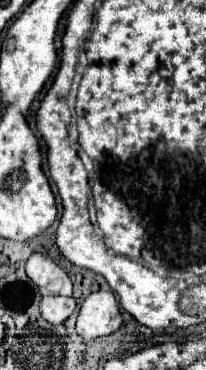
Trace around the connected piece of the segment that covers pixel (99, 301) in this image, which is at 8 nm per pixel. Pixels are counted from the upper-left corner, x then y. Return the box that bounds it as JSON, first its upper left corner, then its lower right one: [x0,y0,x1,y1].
[76,291,122,339]

